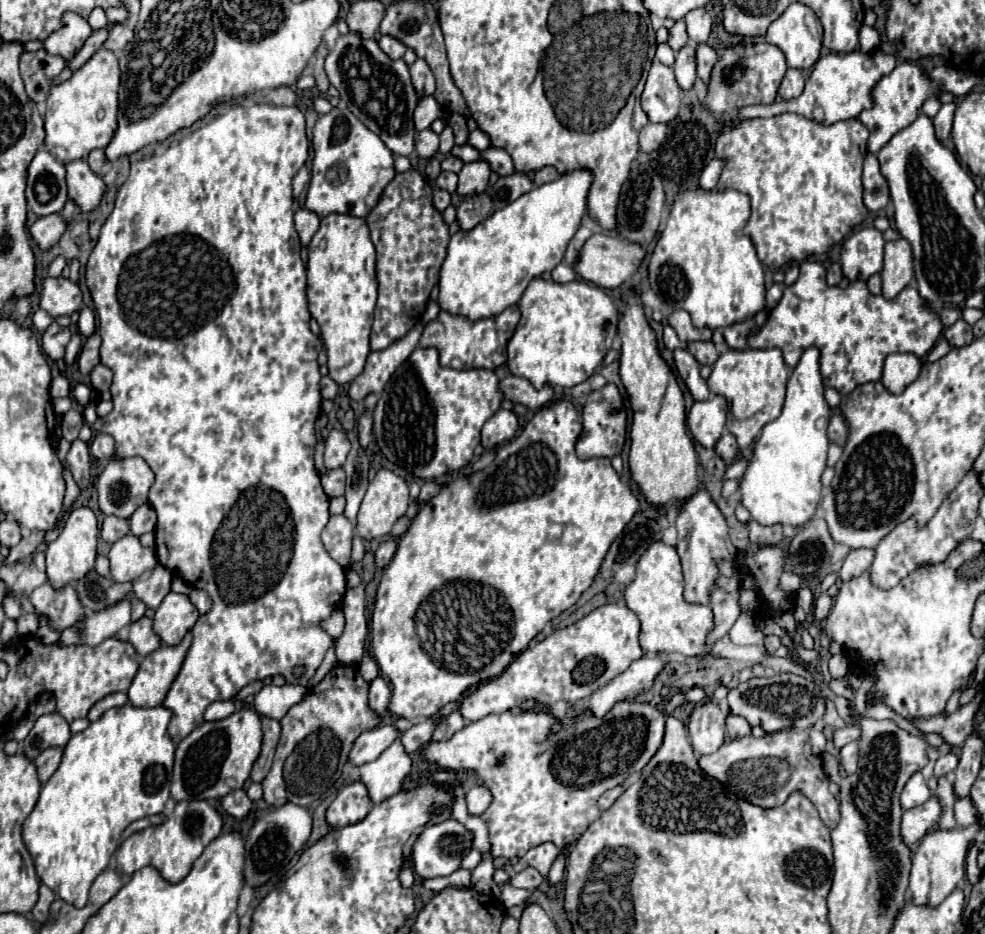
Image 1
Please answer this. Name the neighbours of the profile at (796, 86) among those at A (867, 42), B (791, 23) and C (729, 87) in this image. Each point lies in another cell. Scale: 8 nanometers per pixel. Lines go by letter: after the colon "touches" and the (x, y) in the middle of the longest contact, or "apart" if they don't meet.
A: apart
B: touches (798, 69)
C: touches (781, 81)

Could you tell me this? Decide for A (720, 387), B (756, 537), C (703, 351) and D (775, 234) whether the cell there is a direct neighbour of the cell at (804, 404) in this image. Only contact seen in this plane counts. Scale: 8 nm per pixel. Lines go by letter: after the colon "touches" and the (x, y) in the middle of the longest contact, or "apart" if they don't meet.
A: touches (781, 410)
B: touches (767, 525)
C: apart
D: apart

